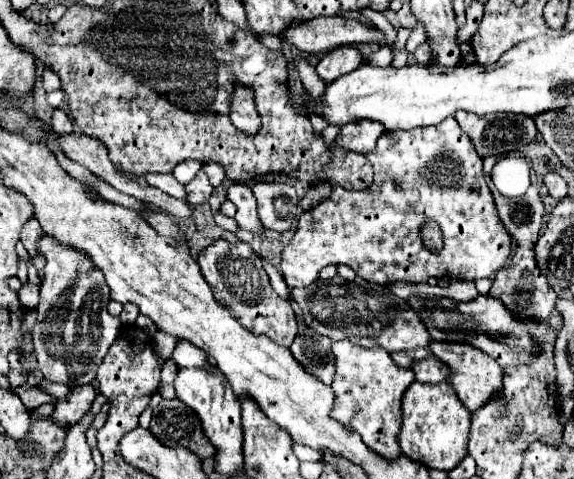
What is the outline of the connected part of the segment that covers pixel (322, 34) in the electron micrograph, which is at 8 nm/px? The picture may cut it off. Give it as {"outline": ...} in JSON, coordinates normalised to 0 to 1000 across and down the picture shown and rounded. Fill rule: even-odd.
{"outline":[[[551,35],[526,44],[519,56],[509,56],[495,73],[498,86],[512,90],[533,111],[571,111],[596,94],[627,94],[627,90],[659,90],[662,98],[676,94],[672,73],[652,56],[634,52],[624,40],[610,35]]]}

